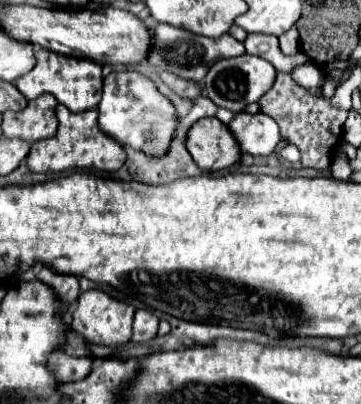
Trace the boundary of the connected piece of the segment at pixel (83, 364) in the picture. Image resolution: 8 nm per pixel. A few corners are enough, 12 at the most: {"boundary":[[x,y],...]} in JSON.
{"boundary":[[63,351],[49,355],[49,369],[59,383],[91,373],[93,357]]}

